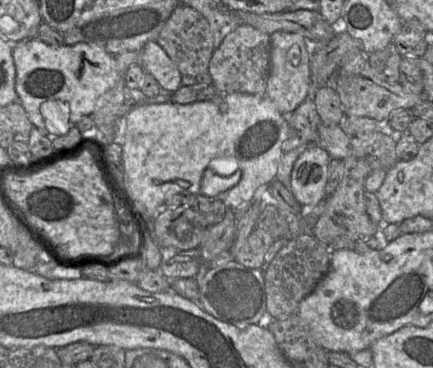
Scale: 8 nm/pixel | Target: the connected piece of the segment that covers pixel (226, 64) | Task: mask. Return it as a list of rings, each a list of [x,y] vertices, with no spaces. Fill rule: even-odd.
[[[241,24],[229,33],[220,46],[213,51],[207,71],[212,77],[212,85],[220,93],[247,93],[266,95],[267,79],[270,70],[270,35],[247,24]]]

